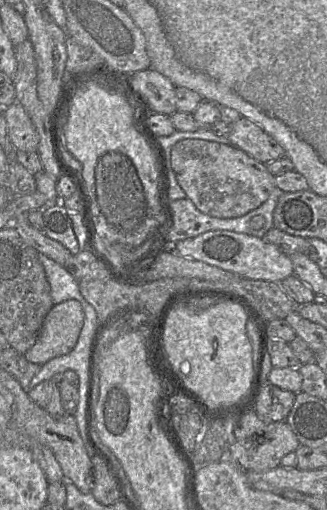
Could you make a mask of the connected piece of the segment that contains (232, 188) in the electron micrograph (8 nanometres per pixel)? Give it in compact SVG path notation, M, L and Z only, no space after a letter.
M185 139L171 149L178 184L196 208L216 218L238 218L260 207L276 187L275 176L263 164L233 145Z

